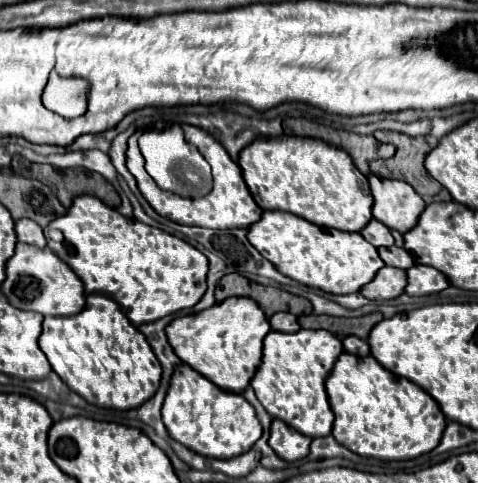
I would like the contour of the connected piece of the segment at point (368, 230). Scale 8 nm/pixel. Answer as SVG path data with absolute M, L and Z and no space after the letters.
M371 220L363 230L361 234L375 246L375 248L381 248L381 246L391 246L393 244L393 236L391 236L391 230L381 224L379 220Z

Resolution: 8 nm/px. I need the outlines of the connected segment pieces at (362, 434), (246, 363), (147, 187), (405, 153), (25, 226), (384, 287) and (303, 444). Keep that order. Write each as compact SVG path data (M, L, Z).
M343 352L339 360L335 362L329 378L325 380L325 390L329 396L329 404L335 414L335 424L333 424L333 436L335 440L349 448L351 452L365 456L365 458L377 458L377 460L411 460L421 454L431 452L445 430L447 418L441 412L439 404L423 392L417 384L411 380L397 376L393 372L387 372L373 356L355 356L349 352Z
M227 298L215 308L203 312L175 318L167 328L167 340L173 346L175 354L201 372L207 380L219 388L241 392L249 386L257 366L261 364L263 338L269 334L271 326L263 310L251 298Z
M185 124L183 126L185 130L185 140L193 146L199 148L199 152L203 154L203 158L209 162L211 170L213 170L213 190L203 196L203 198L181 198L173 192L167 192L167 190L161 190L155 180L147 174L145 170L145 160L139 152L139 146L137 146L137 138L141 136L141 132L133 134L129 138L129 148L127 148L127 168L129 172L135 176L137 180L137 186L141 190L141 194L147 198L147 202L153 206L153 210L173 222L179 222L179 224L185 224L185 226L201 226L201 228L213 228L213 230L227 230L227 228L251 228L255 222L261 220L261 214L263 210L255 204L245 180L243 180L243 174L241 174L241 168L237 162L231 160L231 156L227 156L227 150L205 130L197 128L197 126L189 126Z
M379 130L373 134L379 142L391 142L397 146L397 152L389 160L375 160L371 162L371 172L379 178L397 178L409 184L415 184L419 192L431 192L431 196L439 194L441 188L435 188L435 180L429 180L427 172L411 172L411 170L425 170L425 156L431 150L431 146L425 142L425 138L411 138L399 132Z
M21 218L15 222L15 232L17 232L17 240L25 242L25 244L33 244L37 248L47 248L47 240L43 236L43 228L29 220L29 218Z
M383 266L377 276L361 288L361 294L369 300L391 300L405 292L407 286L407 274L401 268Z
M277 418L273 420L269 446L275 450L277 456L281 456L287 462L301 460L309 454L309 444L311 444L309 436L287 426L283 420L277 420Z

